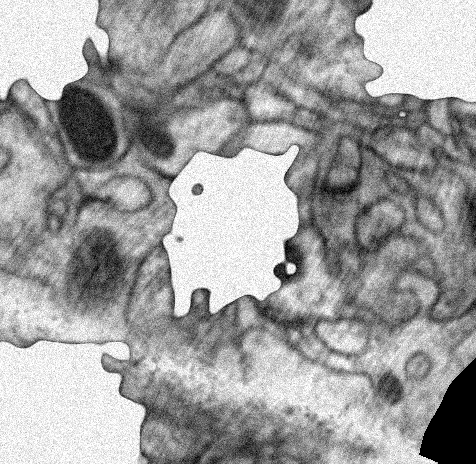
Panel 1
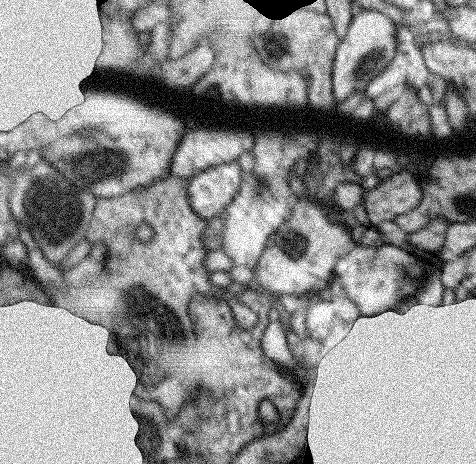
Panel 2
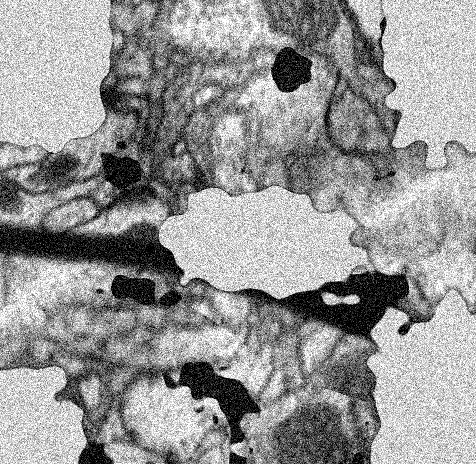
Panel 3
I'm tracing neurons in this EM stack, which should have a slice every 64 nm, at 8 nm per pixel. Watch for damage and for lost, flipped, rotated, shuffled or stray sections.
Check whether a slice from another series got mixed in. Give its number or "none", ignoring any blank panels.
none

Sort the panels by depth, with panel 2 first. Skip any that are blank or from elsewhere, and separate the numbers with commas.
2, 1, 3

